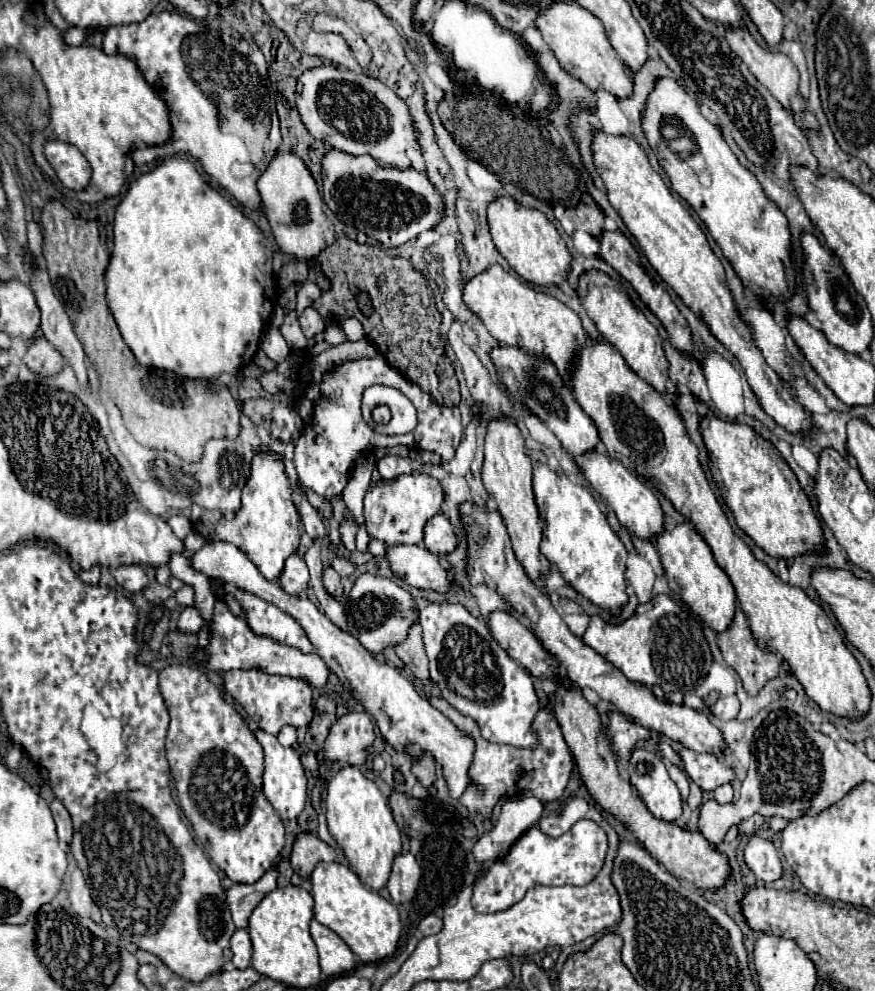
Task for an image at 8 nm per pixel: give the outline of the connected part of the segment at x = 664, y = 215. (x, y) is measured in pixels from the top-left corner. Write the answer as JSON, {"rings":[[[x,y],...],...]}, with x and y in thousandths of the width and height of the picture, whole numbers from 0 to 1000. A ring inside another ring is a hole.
{"rings":[[[689,132],[678,134],[675,144],[678,164],[685,179],[691,185],[694,201],[701,211],[710,217],[714,229],[728,241],[733,253],[751,275],[762,284],[771,296],[803,320],[813,336],[845,362],[858,393],[863,395],[870,411],[899,435],[922,435],[927,433],[927,421],[906,399],[897,395],[890,378],[874,366],[870,354],[863,350],[854,328],[845,322],[840,304],[829,286],[826,267],[813,253],[806,235],[799,231],[790,215],[781,209],[776,201],[762,191],[755,177],[742,166],[737,152],[726,140],[717,136],[696,136]]]}

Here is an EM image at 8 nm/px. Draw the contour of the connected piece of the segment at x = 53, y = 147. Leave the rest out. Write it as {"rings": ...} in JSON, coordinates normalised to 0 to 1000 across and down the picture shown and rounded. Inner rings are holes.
{"rings":[[[56,142],[51,146],[51,158],[61,166],[70,185],[74,185],[74,189],[86,193],[99,189],[104,181],[104,169],[88,148],[81,148],[79,144]]]}

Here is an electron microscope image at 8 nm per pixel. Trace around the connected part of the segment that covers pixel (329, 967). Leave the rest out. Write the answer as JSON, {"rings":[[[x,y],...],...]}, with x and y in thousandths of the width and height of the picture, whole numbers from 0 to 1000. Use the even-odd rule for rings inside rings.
{"rings":[[[355,929],[355,948],[365,958],[365,972],[371,984],[390,984],[408,974],[406,962],[399,954],[365,929]]]}

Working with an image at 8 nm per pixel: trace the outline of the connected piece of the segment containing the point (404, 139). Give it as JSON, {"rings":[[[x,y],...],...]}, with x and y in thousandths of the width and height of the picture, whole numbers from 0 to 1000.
{"rings":[[[378,66],[351,70],[339,80],[339,112],[344,116],[346,126],[360,140],[383,150],[397,152],[401,156],[422,154],[435,169],[470,169],[463,152],[467,148],[479,150],[479,144],[470,128],[470,116],[465,112],[465,106],[442,86],[438,86],[433,80],[422,78],[417,74],[406,74]]]}

